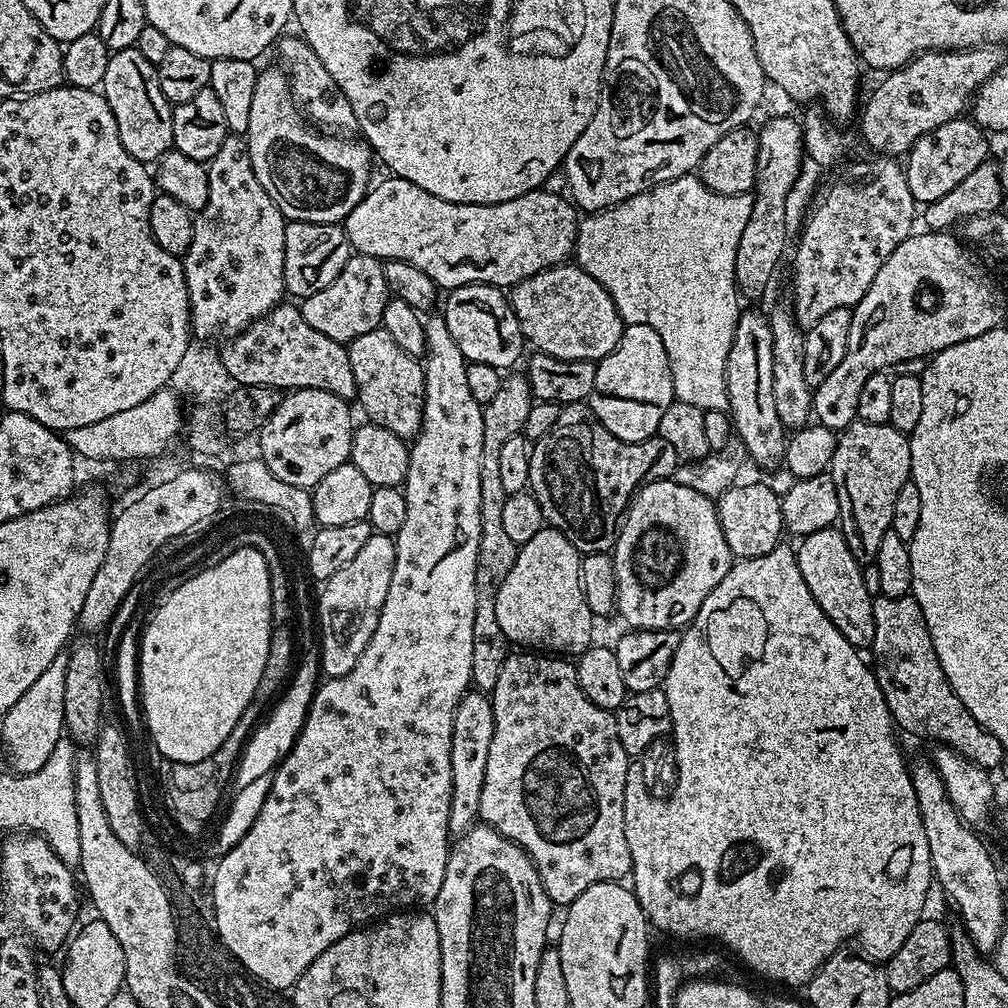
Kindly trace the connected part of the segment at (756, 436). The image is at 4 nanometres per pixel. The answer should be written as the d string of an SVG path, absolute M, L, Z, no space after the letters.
M740 313L730 358L726 358L726 394L732 427L748 451L747 459L764 470L779 465L784 459L786 429L778 418L778 406L774 406L774 338L765 313Z

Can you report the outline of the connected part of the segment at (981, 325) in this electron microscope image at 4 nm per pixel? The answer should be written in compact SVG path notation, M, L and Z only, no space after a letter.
M948 230L917 231L901 242L886 262L882 262L882 270L874 274L870 290L866 290L864 297L852 308L850 338L842 362L838 362L835 370L826 377L826 382L818 385L812 393L812 411L821 426L833 430L849 428L857 419L858 394L862 394L862 385L876 372L892 370L895 364L904 364L907 360L923 361L958 342L978 338L978 334L1001 327L1004 308L996 297L995 286L988 281L983 266L952 235Z

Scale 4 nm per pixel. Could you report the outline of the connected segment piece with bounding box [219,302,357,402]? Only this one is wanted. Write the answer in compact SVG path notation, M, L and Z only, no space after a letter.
M292 302L277 304L261 320L225 339L228 341L219 349L219 355L222 365L229 371L230 380L237 385L270 386L281 390L326 390L343 400L355 401L356 383L347 347L314 330L314 326L302 318L299 307L288 303Z

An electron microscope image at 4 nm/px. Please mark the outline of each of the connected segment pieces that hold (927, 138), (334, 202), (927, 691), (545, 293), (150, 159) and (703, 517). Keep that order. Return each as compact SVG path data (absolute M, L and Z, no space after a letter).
M971 118L951 120L918 138L918 142L914 142L906 154L908 164L903 165L910 194L917 205L927 206L938 202L942 194L950 194L950 190L954 190L962 178L967 178L973 170L978 170L978 166L985 164L989 159L987 138L985 129Z
M273 66L265 72L263 69L256 77L254 98L250 105L250 126L246 139L254 174L258 182L262 182L262 190L270 194L270 198L284 215L285 221L301 220L319 224L340 224L350 214L350 210L354 210L354 206L362 202L362 198L373 183L374 153L372 149L359 139L345 138L340 134L325 134L313 127L304 113L296 107L287 75L279 67Z
M877 596L873 599L874 610L874 642L870 649L874 661L876 681L886 698L886 706L890 710L895 727L916 736L925 736L928 740L936 740L937 745L952 748L962 758L974 762L985 770L999 769L1002 754L1006 749L990 730L983 728L962 706L962 698L954 694L942 666L938 662L938 654L934 650L934 642L930 638L930 630L926 626L926 618L911 596Z
M576 264L544 268L513 285L508 297L525 339L537 351L563 360L598 362L614 350L626 327L609 292Z
M123 48L111 53L106 66L102 95L118 122L118 138L130 154L145 166L155 165L172 148L172 109L174 105L162 94L156 65L146 62L137 48Z
M673 478L645 484L632 497L610 555L616 578L615 611L620 612L621 618L632 630L680 630L691 624L710 590L726 578L734 563L732 551L730 546L726 546L726 538L718 522L714 500L704 497L696 489L680 485Z

